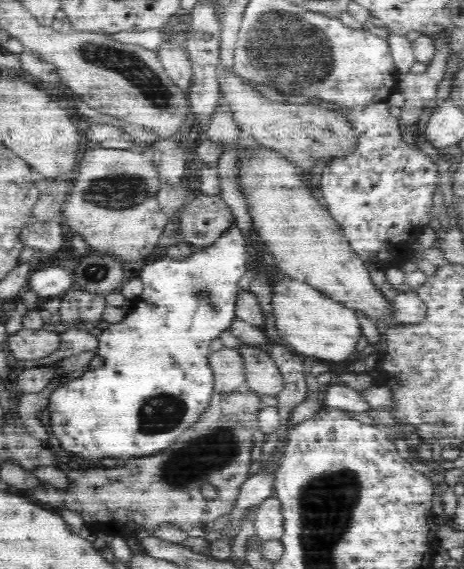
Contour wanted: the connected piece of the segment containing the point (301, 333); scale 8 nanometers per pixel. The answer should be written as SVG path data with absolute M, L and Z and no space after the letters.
M293 278L279 279L271 289L278 333L294 354L337 363L347 361L356 354L356 345L363 333L355 310L325 297L308 283Z

